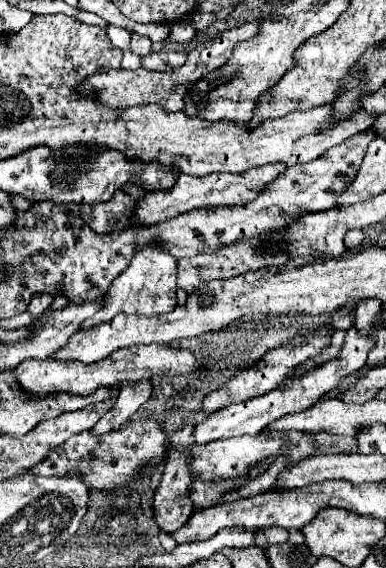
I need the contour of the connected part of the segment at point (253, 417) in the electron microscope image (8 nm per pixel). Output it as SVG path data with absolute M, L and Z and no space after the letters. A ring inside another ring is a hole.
M351 325L347 329L343 347L339 357L325 361L323 365L317 365L315 369L307 371L305 375L299 375L287 383L283 383L281 387L265 393L263 397L253 397L251 401L243 401L243 403L235 403L235 405L227 405L227 409L219 409L219 413L211 413L205 421L201 421L195 427L195 441L199 445L213 441L213 439L227 439L227 437L241 437L241 435L259 435L271 421L283 417L283 415L291 415L291 413L301 413L303 409L309 409L311 405L315 405L315 401L319 401L325 393L337 389L341 385L341 381L363 369L367 365L367 351L369 351L369 339L363 337L355 325Z

